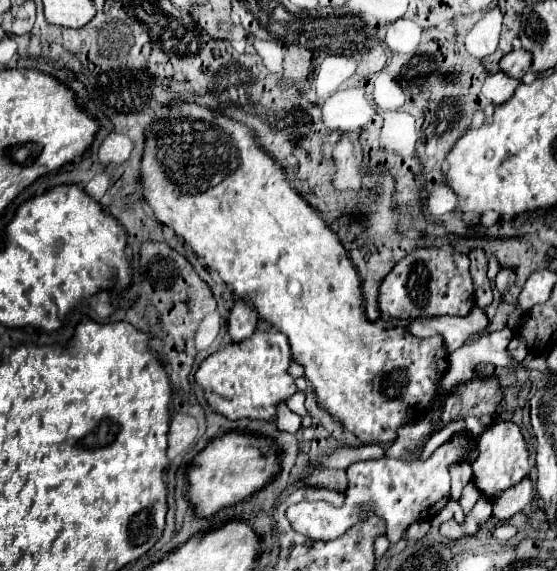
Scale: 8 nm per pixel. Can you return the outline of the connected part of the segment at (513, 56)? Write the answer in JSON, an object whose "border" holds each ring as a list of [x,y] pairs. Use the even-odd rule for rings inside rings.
{"border":[[[512,50],[500,60],[500,70],[516,80],[522,80],[522,76],[530,70],[532,66],[532,56],[526,50]]]}

